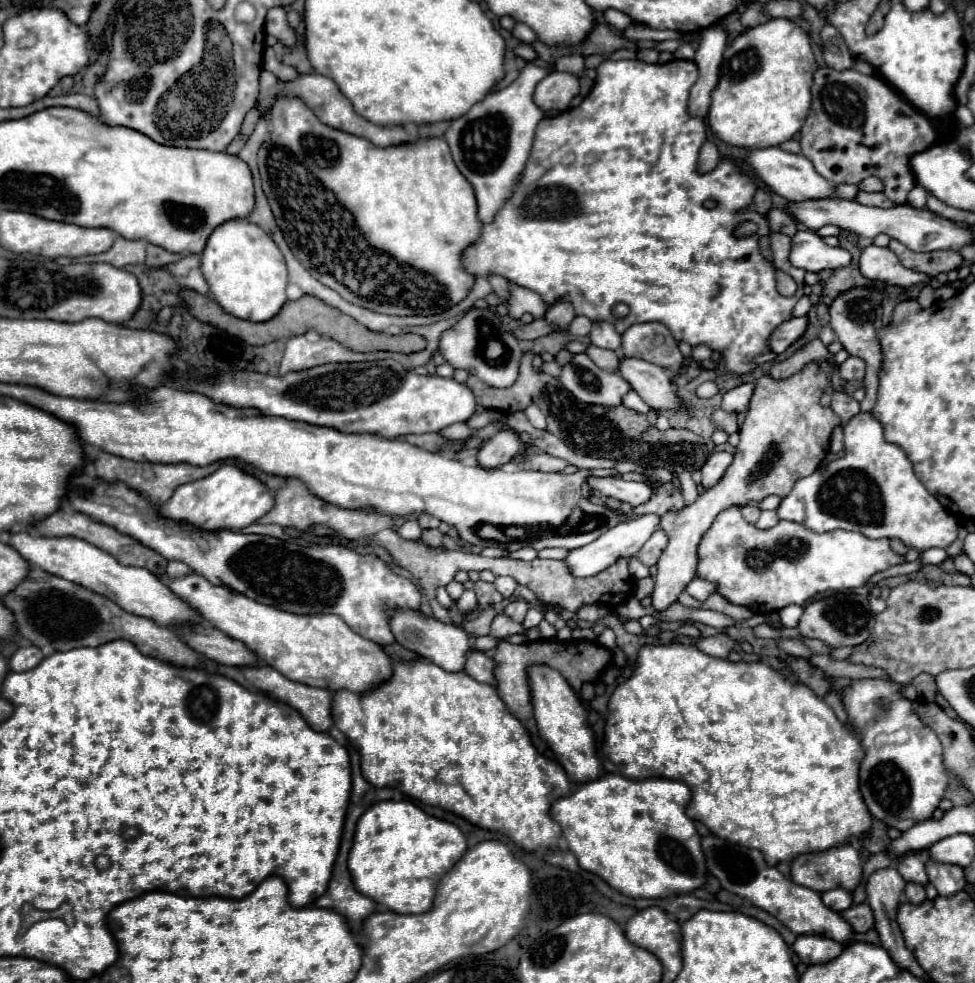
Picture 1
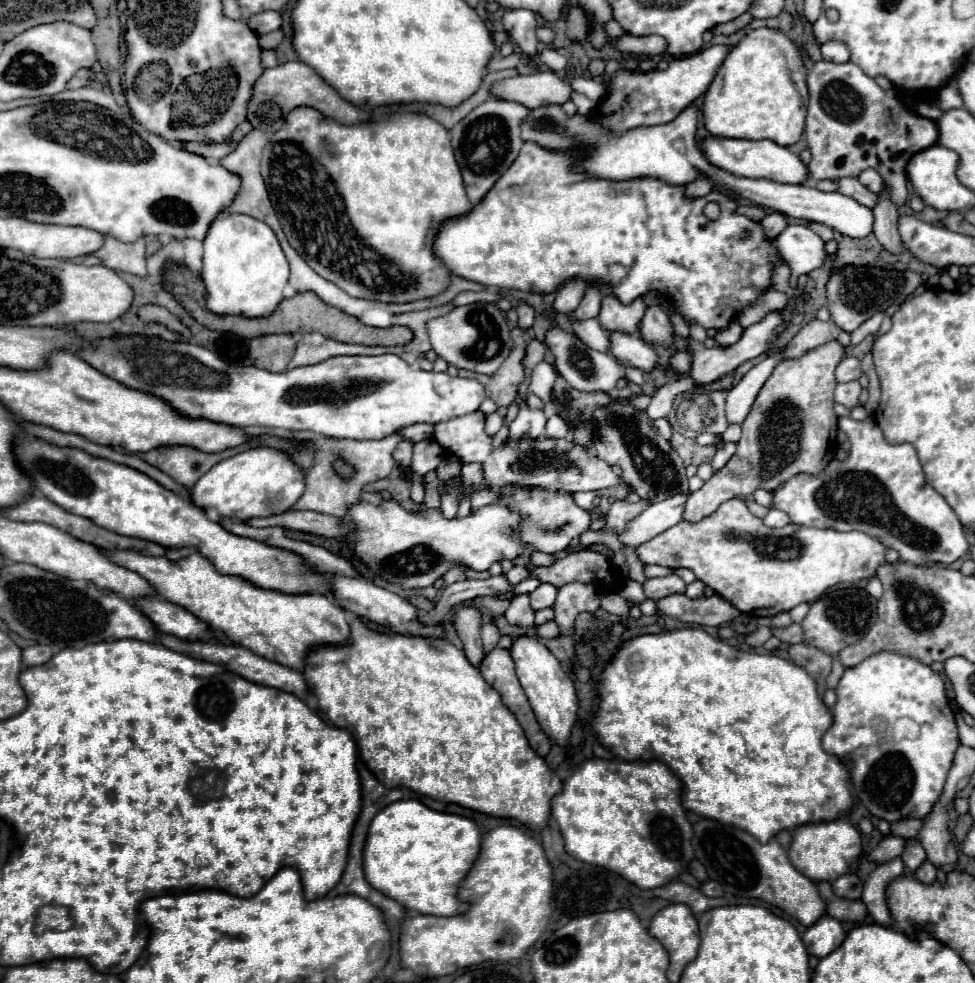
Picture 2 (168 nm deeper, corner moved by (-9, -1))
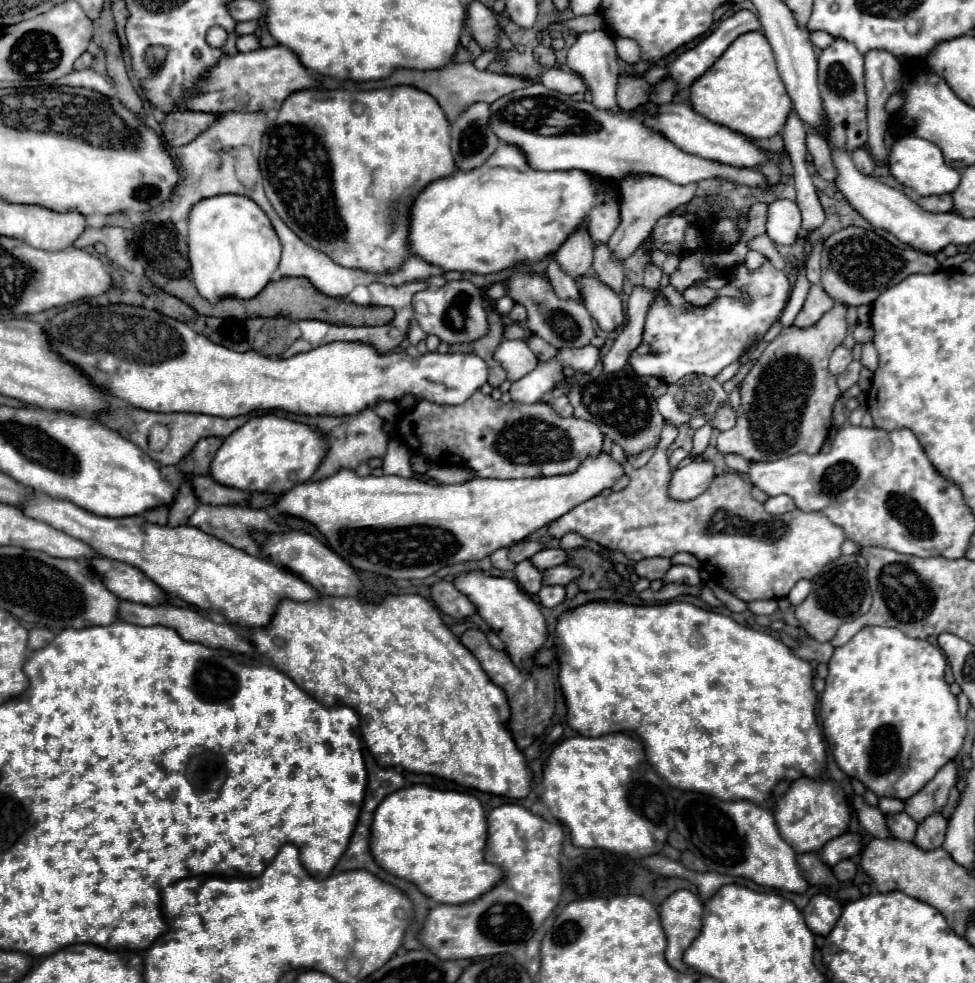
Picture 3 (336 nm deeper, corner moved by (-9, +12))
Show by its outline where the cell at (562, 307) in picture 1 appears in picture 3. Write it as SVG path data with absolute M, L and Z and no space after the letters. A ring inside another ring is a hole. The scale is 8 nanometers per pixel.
M580 224L580 228L576 228L576 232L572 232L572 236L564 240L564 244L560 244L560 248L556 250L556 260L562 266L562 270L566 270L572 278L576 278L590 270L592 252L594 244L588 234L588 228L586 224Z

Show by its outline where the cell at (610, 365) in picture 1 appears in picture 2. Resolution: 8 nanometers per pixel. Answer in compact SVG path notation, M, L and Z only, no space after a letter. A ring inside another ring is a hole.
M588 319L588 321L578 321L572 325L576 335L580 337L580 341L584 341L588 347L600 351L600 353L608 353L610 351L610 341L608 341L608 333L600 327L600 323L596 319Z

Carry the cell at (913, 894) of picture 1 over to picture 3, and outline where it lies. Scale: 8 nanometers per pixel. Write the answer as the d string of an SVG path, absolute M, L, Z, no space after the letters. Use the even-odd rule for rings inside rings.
M932 814L918 824L914 842L922 850L934 850L942 846L944 834L946 834L946 818L942 814Z

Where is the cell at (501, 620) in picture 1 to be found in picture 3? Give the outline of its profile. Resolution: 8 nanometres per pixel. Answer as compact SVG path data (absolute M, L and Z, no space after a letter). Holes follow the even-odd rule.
M522 560L520 564L516 564L514 568L516 572L516 580L518 584L530 594L538 594L540 588L542 588L542 570L538 570L530 560Z

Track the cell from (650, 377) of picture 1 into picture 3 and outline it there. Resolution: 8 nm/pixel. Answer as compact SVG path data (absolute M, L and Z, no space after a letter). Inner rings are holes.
M590 274L578 276L576 282L580 284L580 292L584 292L584 306L604 332L612 332L624 324L626 316L622 312L622 300L612 288Z

